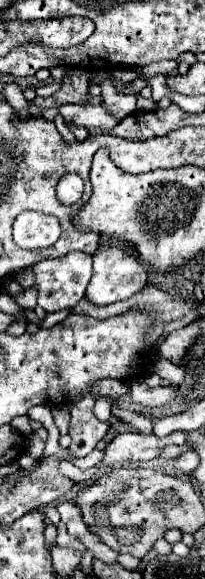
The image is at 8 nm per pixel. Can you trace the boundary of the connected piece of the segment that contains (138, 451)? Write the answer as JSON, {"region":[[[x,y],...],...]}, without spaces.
{"region":[[[126,432],[126,434],[118,434],[108,446],[106,446],[106,458],[102,464],[110,464],[110,466],[116,466],[116,464],[122,464],[122,462],[144,462],[144,460],[152,460],[156,458],[162,448],[170,446],[172,444],[184,444],[186,440],[182,440],[180,436],[164,436],[164,438],[158,438],[156,434],[142,434],[142,432]]]}

